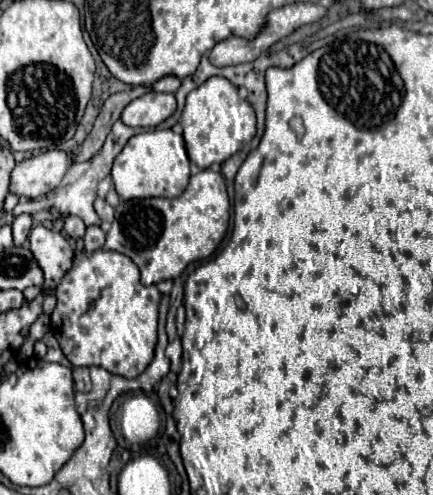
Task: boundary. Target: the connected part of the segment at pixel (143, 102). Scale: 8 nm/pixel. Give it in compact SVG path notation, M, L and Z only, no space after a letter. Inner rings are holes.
M146 93L134 99L122 111L122 123L128 127L156 127L176 111L176 99L172 93Z

